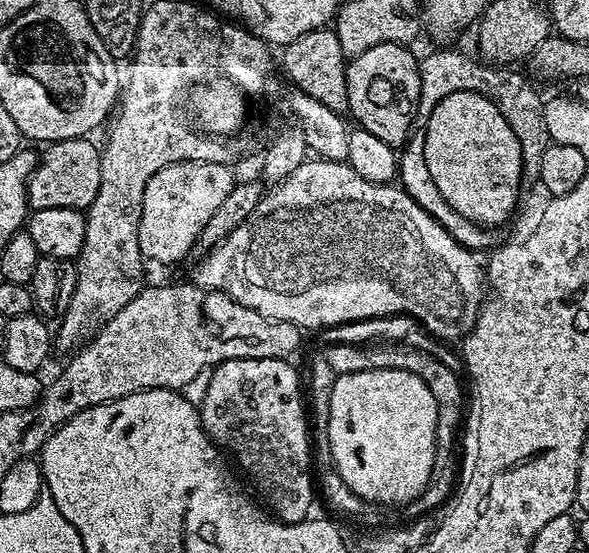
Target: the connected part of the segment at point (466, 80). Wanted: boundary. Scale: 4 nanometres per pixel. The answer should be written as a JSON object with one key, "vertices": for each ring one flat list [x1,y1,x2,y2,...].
{"vertices":[[431,51,427,56,422,56,419,59,421,93,415,118,426,121,433,113,433,109,437,109,437,105,441,105,445,97,449,97,449,93,472,91,493,101,501,117,509,121,509,129,517,133,517,141,521,145,524,182,526,184,535,182,541,177,541,157,545,157,545,149,551,142,549,129,545,129,544,96,541,97,535,92,534,85,530,83,532,80,526,74,523,76,519,71,511,71,515,69,475,59,466,59,459,51]]}

